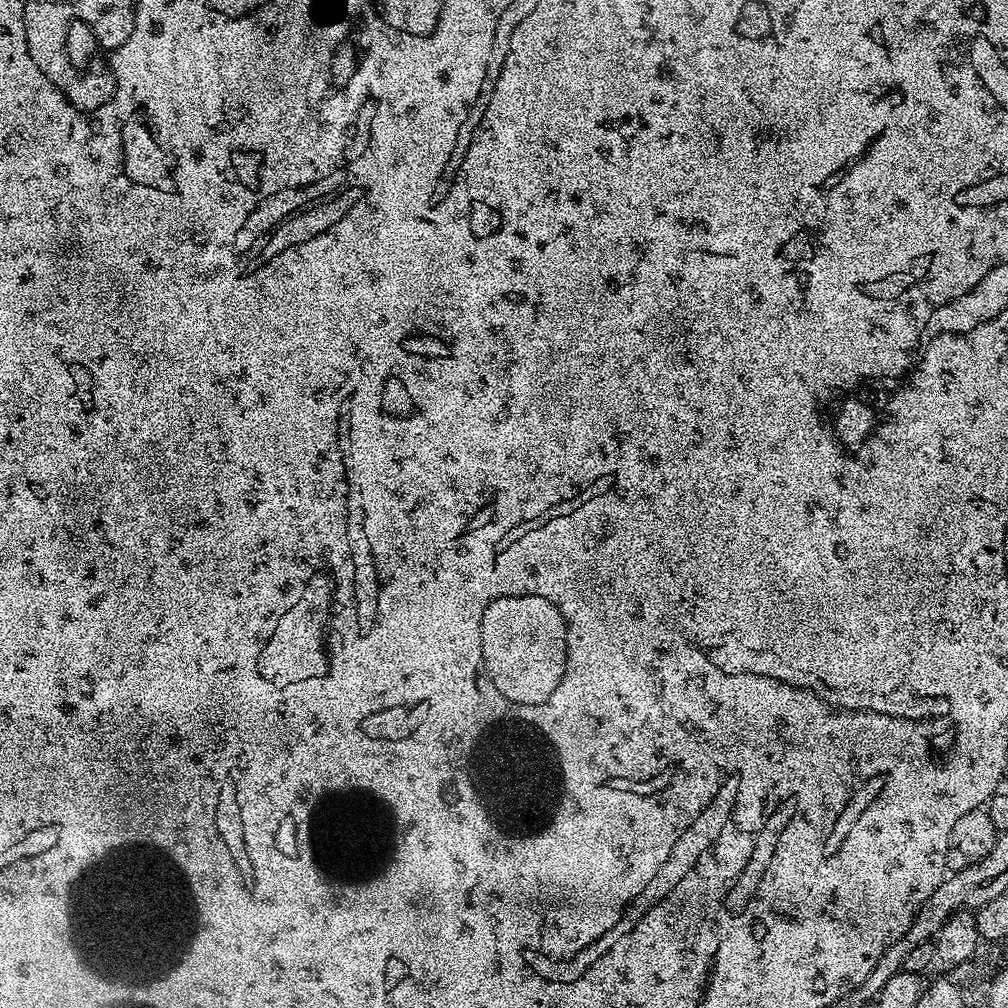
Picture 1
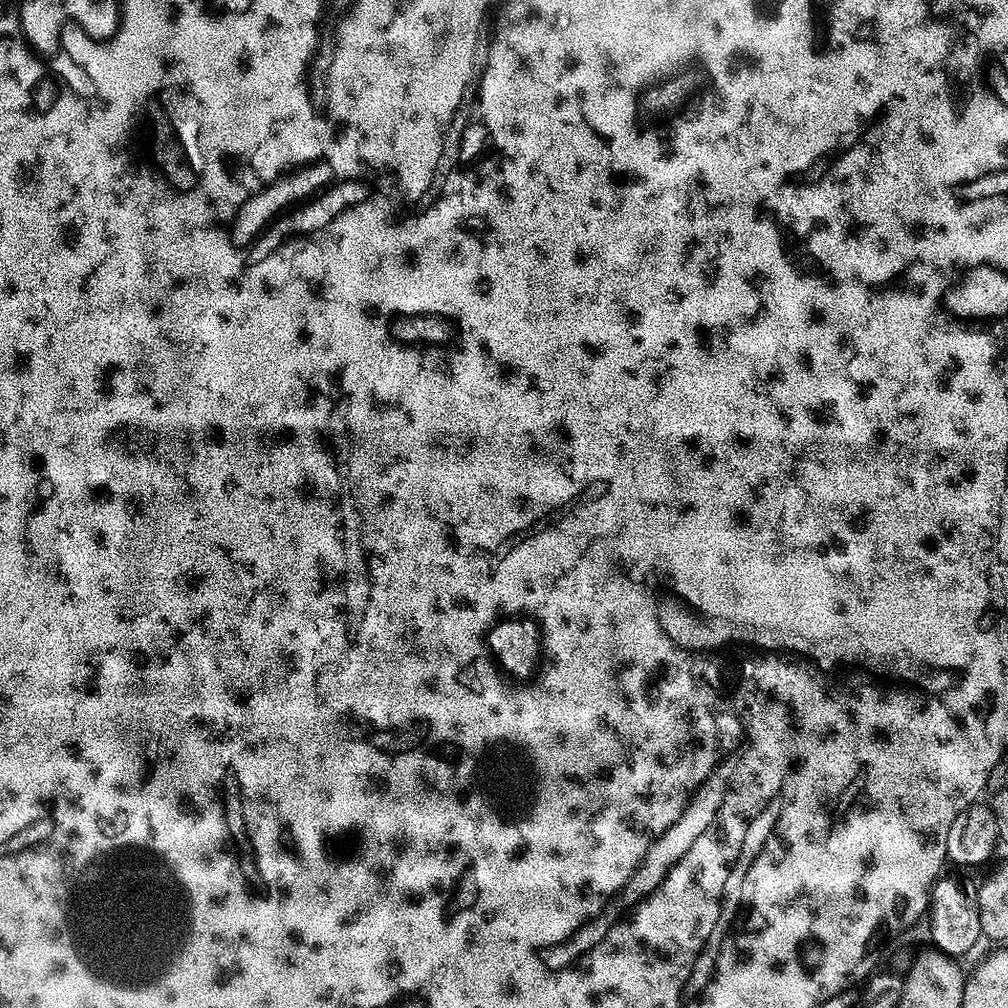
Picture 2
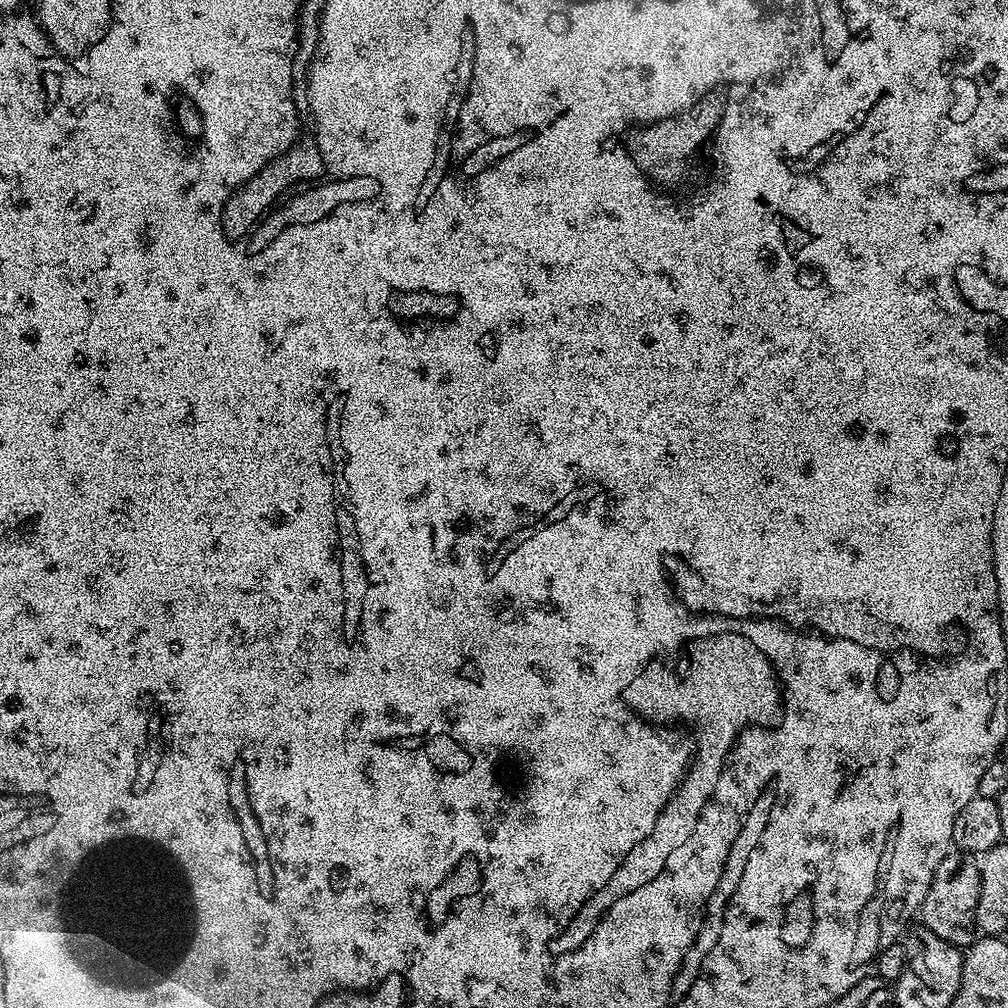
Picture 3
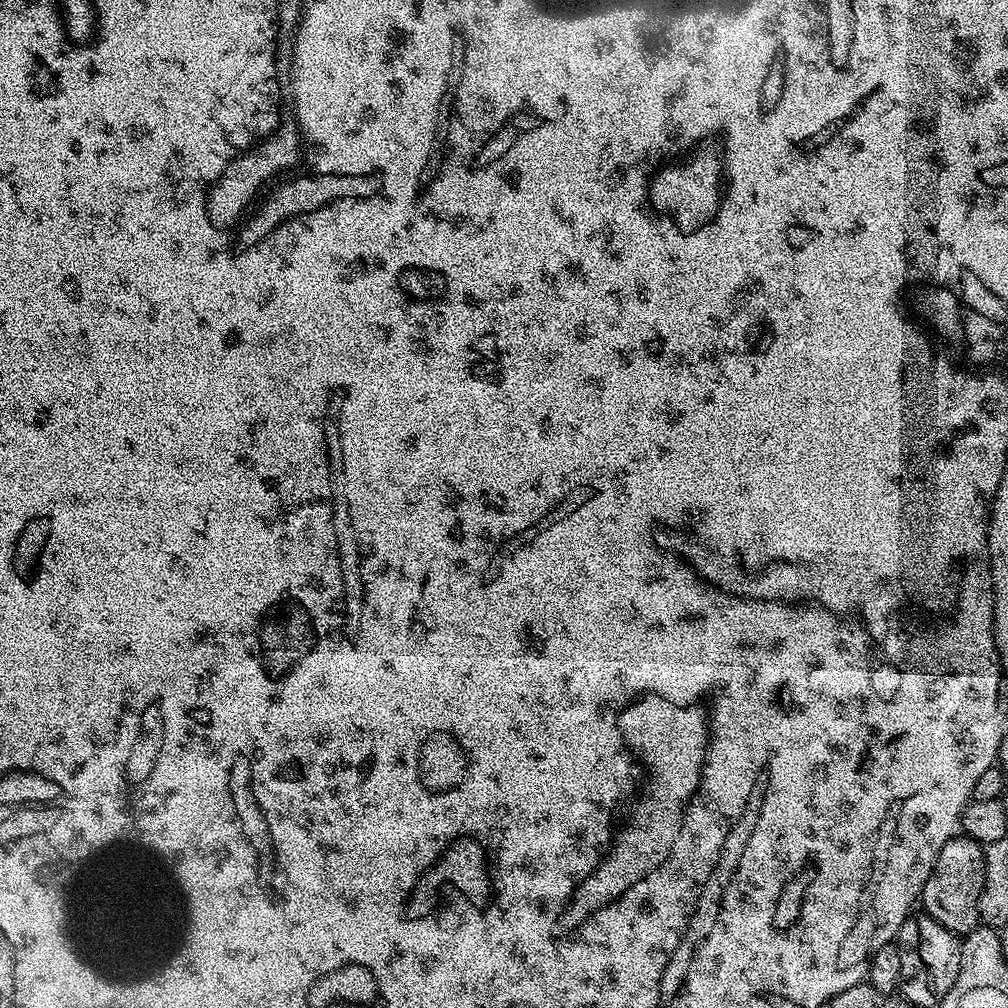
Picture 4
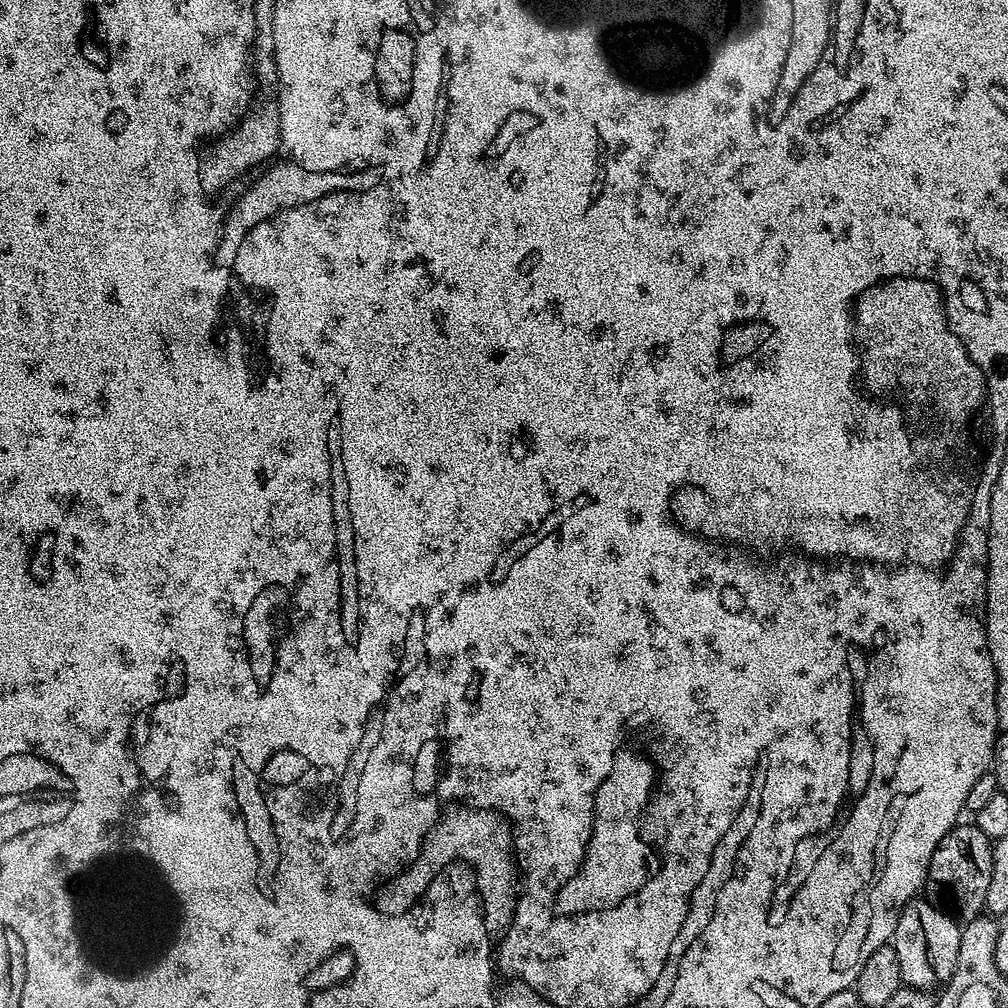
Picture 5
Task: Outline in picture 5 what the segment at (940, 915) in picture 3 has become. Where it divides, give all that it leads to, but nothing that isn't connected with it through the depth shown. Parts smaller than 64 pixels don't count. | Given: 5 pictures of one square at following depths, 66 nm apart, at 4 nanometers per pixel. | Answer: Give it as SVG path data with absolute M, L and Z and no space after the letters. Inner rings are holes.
M957 823L956 827L946 834L946 838L942 838L942 842L938 842L938 850L934 850L934 854L928 863L928 879L926 881L927 887L929 889L932 887L932 892L936 895L934 897L935 903L951 913L960 922L973 920L985 911L987 890L990 889L994 845L986 834L982 834L982 830L976 828L975 823L964 823Z

